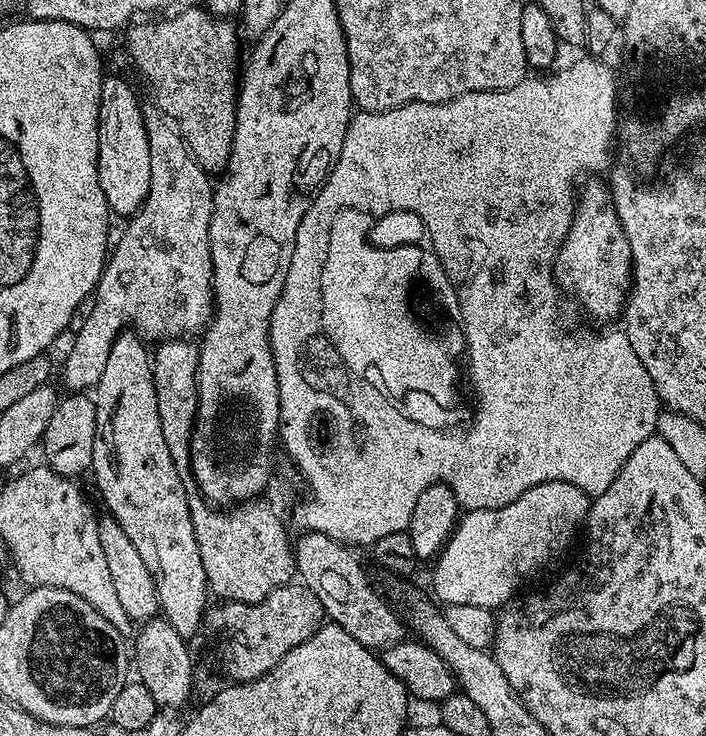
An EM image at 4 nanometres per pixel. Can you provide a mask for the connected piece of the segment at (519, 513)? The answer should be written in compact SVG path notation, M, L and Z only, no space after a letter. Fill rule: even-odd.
M546 481L528 488L514 502L501 508L465 511L435 557L436 569L432 572L432 588L437 596L435 599L444 606L457 604L499 609L521 591L519 588L527 576L542 571L551 560L558 559L571 546L572 539L581 535L589 503L590 496L578 486L564 481Z

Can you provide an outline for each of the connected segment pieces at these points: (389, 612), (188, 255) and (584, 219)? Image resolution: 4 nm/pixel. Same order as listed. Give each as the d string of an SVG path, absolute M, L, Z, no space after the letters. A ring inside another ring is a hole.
M305 531L300 537L295 537L294 551L299 583L310 589L318 602L322 602L325 617L331 623L342 626L350 638L358 638L362 646L373 650L389 648L405 639L406 624L401 613L397 609L395 612L391 608L393 605L376 593L375 586L368 581L368 576L351 547L321 532Z
M155 106L144 108L144 125L146 126L146 138L150 142L150 190L144 203L140 205L139 212L135 213L127 221L128 229L120 236L120 241L115 241L114 247L111 249L110 255L107 257L104 265L104 273L100 276L100 281L96 284L94 293L94 303L90 310L86 322L82 326L82 330L78 330L71 337L72 349L68 352L68 357L64 360L64 384L69 393L84 394L89 390L95 389L96 383L102 378L102 370L106 370L106 358L110 354L110 346L116 341L121 332L125 329L131 330L137 336L148 342L159 342L162 340L179 340L181 338L192 338L197 334L203 333L208 325L214 319L214 281L212 278L212 255L210 254L210 218L212 217L212 194L214 184L209 173L200 167L200 163L192 156L192 151L186 146L186 142L182 138L182 134L176 125L165 116L164 111Z
M600 178L589 179L589 184L584 189L579 189L576 196L576 213L570 230L558 250L556 261L552 263L552 277L556 279L556 287L561 293L565 297L573 296L594 319L612 320L623 313L624 304L628 300L628 290L632 287L632 259L630 244L626 242L626 234L612 205L612 189L605 181L603 184L596 179Z

